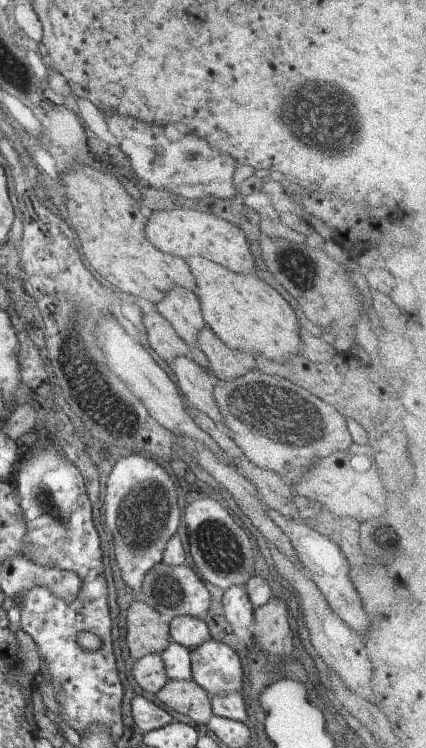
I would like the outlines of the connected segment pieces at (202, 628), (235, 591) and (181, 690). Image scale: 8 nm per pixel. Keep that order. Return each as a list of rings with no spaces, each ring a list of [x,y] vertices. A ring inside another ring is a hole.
[[[175,617],[169,624],[170,638],[190,650],[211,639],[204,620],[197,617]]]
[[[232,586],[224,591],[222,600],[224,615],[231,627],[249,628],[255,619],[254,606],[250,603],[245,586]]]
[[[190,679],[188,681],[168,680],[156,696],[166,708],[172,708],[183,714],[198,726],[204,727],[213,716],[208,694]]]

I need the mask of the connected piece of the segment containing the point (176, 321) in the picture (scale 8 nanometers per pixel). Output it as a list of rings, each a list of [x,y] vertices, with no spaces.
[[[178,286],[172,288],[156,306],[178,336],[186,344],[197,347],[197,335],[206,326],[198,298],[190,290]]]

